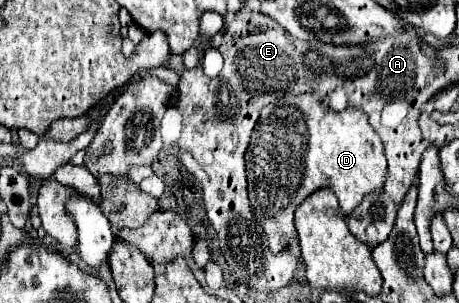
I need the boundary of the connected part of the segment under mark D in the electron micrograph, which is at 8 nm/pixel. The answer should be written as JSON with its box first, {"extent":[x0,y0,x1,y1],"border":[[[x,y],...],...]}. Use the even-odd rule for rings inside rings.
{"extent":[245,95,387,255],"border":[[[317,95],[285,97],[277,103],[263,107],[261,117],[253,129],[249,147],[245,151],[245,163],[247,163],[251,211],[267,235],[269,249],[273,255],[285,251],[293,243],[297,245],[299,235],[293,229],[293,213],[311,193],[329,187],[339,199],[341,213],[347,217],[357,205],[361,205],[361,201],[369,193],[383,189],[387,179],[387,161],[383,153],[383,143],[367,123],[367,117],[357,109],[345,109],[341,113],[333,113],[319,101]]]}

